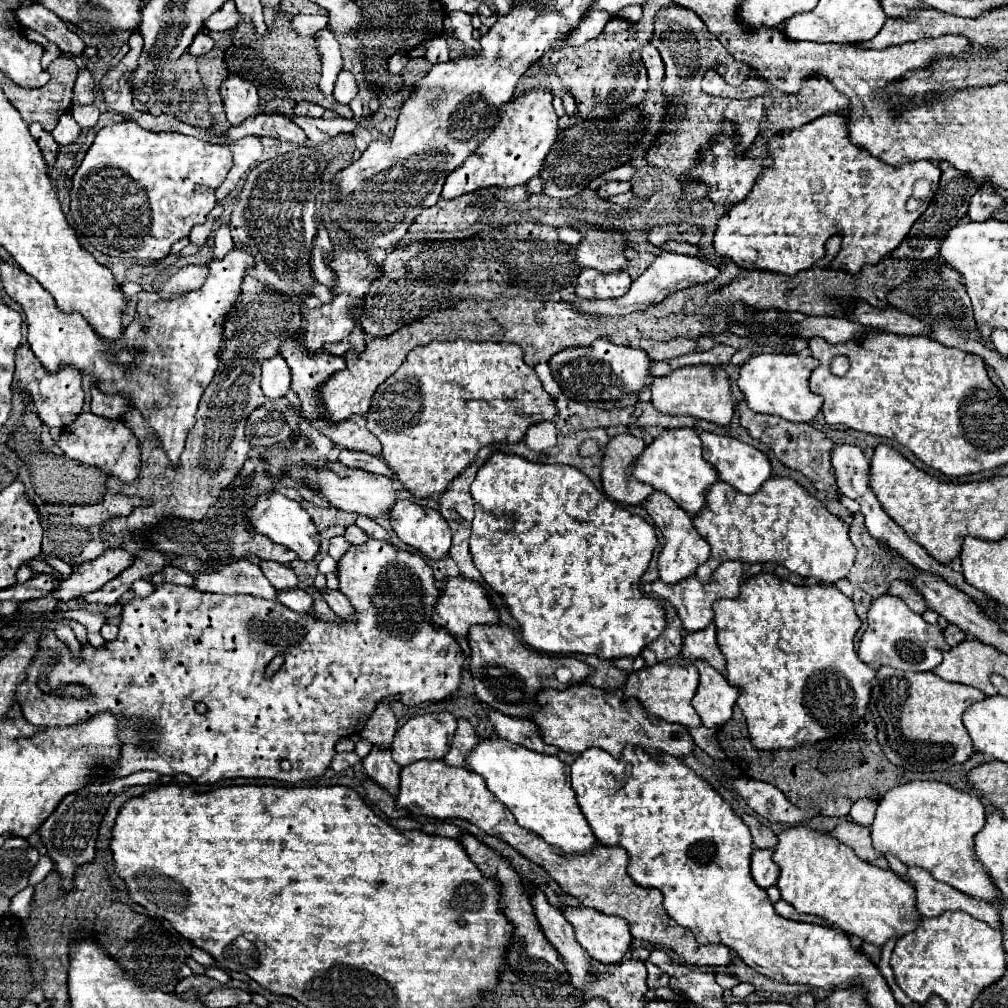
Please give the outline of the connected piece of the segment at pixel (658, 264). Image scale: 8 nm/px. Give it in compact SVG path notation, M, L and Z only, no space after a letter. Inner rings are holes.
M660 252L656 256L656 260L646 268L646 272L636 278L630 286L630 290L622 296L622 298L614 298L614 300L584 300L584 298L574 298L574 304L580 312L588 312L588 314L604 314L604 316L622 316L622 314L630 314L636 310L646 310L648 306L658 304L660 300L664 300L666 296L674 294L676 290L682 288L690 288L694 284L702 284L702 282L710 282L714 276L718 276L718 268L694 258L694 256L680 256L680 254L670 254L670 252Z

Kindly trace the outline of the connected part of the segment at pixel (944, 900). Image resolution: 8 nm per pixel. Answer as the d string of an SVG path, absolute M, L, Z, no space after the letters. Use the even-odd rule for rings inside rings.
M908 866L908 878L916 888L916 908L920 916L938 916L944 910L962 910L988 922L992 928L1000 928L1000 912L988 902L956 892L954 888L934 880L924 868L918 866Z

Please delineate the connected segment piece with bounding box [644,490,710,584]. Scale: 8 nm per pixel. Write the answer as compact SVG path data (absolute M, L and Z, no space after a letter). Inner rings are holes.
M654 490L652 496L648 496L644 500L644 508L650 514L650 518L654 520L654 524L660 528L662 538L664 538L664 548L658 554L660 580L666 584L674 584L674 582L680 582L680 580L692 576L696 572L696 568L702 564L702 560L710 556L710 544L696 532L696 528L692 526L690 514L686 514L670 496L666 496L660 490Z

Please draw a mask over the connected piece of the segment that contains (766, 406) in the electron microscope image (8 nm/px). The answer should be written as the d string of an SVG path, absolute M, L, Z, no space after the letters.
M758 354L742 364L738 386L754 412L782 416L790 422L812 422L822 408L822 396L812 394L808 388L808 378L816 364L816 358L804 354Z

